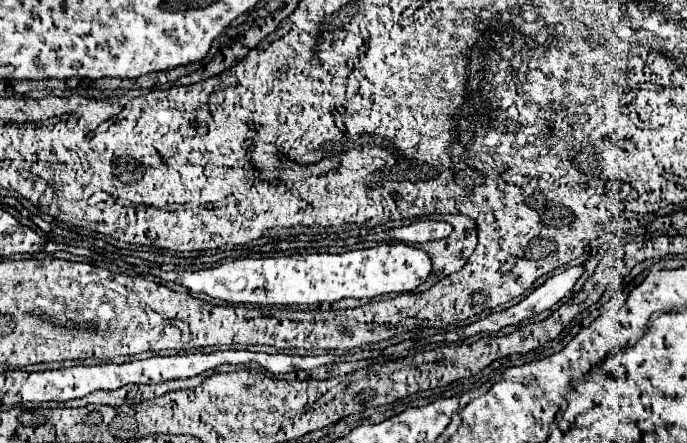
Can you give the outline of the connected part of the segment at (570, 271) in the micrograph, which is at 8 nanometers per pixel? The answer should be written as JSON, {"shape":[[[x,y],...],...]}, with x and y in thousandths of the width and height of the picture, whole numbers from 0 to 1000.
{"shape":[[[841,598],[841,603],[827,603],[824,612],[798,625],[792,643],[777,652],[757,684],[751,684],[728,707],[713,707],[707,720],[675,738],[675,756],[681,761],[681,756],[696,756],[696,752],[722,752],[731,738],[751,734],[763,720],[780,716],[783,707],[789,707],[789,702],[801,698],[803,688],[809,688],[812,679],[818,679],[833,657],[833,648],[847,625],[847,616],[850,616],[850,603]]]}

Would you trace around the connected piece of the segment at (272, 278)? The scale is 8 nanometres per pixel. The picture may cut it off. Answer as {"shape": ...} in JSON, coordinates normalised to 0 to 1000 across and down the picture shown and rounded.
{"shape":[[[556,549],[550,558],[504,567],[492,576],[480,571],[428,573],[422,580],[390,580],[384,585],[346,582],[323,594],[309,607],[293,612],[237,614],[231,623],[242,634],[255,634],[277,648],[282,661],[303,670],[355,684],[355,688],[437,688],[437,684],[486,684],[504,670],[544,675],[565,661],[591,661],[614,643],[629,612],[626,576],[608,558],[588,549]]]}

